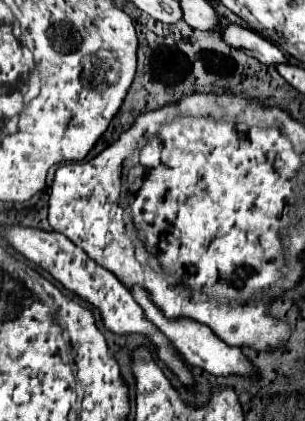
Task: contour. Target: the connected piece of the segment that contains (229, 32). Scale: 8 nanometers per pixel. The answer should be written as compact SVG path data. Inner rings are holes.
M231 24L231 26L225 26L221 32L227 44L231 44L237 50L247 52L249 56L257 58L261 64L279 66L279 64L289 62L285 52L281 52L273 42L269 42L267 38L263 38L259 32L251 28L241 28L237 24Z

